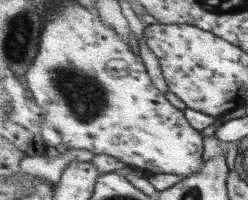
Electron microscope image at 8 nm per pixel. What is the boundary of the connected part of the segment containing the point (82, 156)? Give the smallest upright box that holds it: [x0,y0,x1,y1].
[21,147,95,184]

